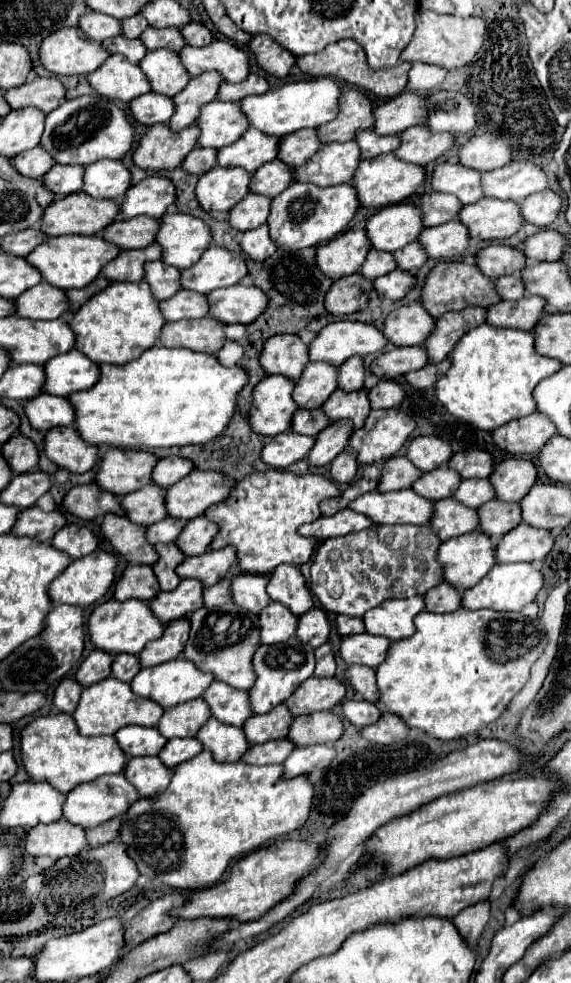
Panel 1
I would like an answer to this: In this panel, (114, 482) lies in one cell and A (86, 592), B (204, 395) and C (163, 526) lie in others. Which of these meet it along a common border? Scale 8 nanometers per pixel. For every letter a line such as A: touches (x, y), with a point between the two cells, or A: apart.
A: apart
B: touches (132, 448)
C: apart

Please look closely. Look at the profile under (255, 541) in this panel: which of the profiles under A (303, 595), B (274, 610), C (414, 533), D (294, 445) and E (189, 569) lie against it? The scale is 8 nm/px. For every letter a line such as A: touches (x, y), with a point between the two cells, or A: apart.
A: touches (283, 563)
B: apart
C: touches (315, 551)
D: touches (277, 468)
E: touches (227, 546)

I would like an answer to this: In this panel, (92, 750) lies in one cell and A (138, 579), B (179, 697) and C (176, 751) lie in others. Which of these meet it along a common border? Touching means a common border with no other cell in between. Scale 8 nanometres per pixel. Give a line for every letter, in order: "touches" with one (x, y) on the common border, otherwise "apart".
A: apart
B: apart
C: apart

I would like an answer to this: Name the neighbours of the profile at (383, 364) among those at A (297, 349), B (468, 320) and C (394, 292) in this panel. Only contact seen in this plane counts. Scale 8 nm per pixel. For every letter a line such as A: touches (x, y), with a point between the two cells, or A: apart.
A: apart
B: touches (427, 353)
C: apart

